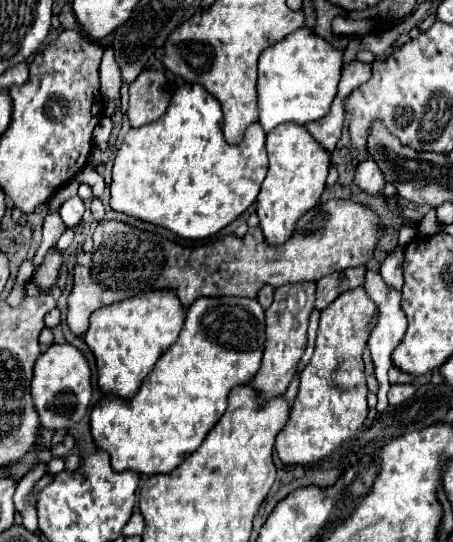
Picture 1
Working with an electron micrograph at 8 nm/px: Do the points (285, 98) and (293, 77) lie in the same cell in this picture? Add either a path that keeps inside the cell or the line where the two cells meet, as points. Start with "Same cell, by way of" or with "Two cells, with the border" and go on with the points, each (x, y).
Same cell, by way of (291, 88)

